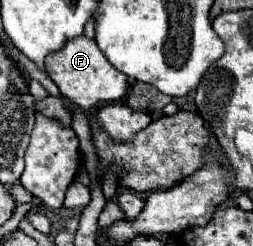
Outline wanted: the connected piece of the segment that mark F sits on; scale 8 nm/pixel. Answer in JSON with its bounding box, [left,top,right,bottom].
[46,35,128,111]

